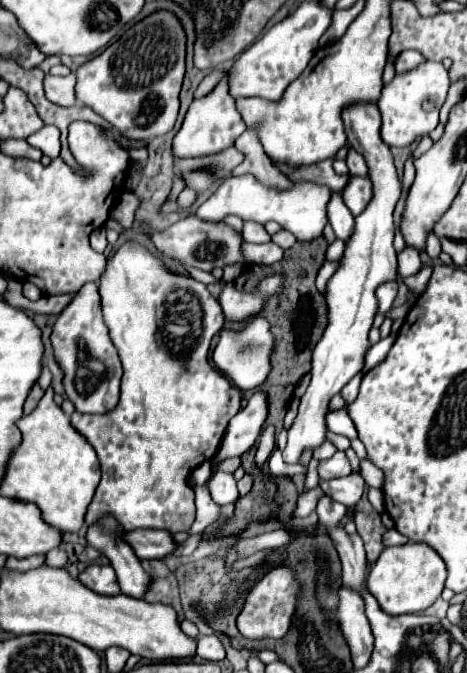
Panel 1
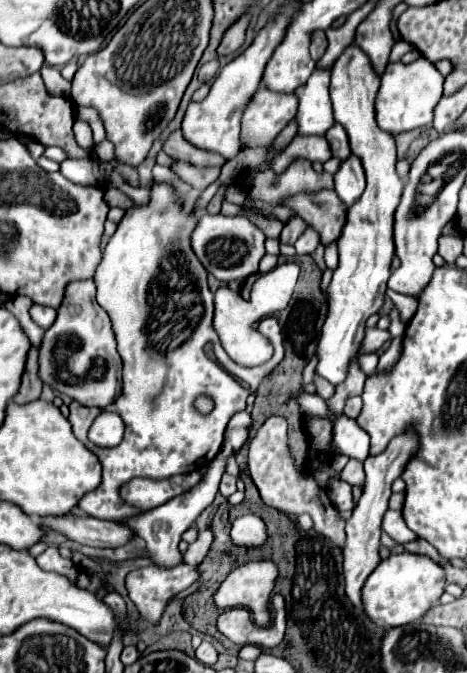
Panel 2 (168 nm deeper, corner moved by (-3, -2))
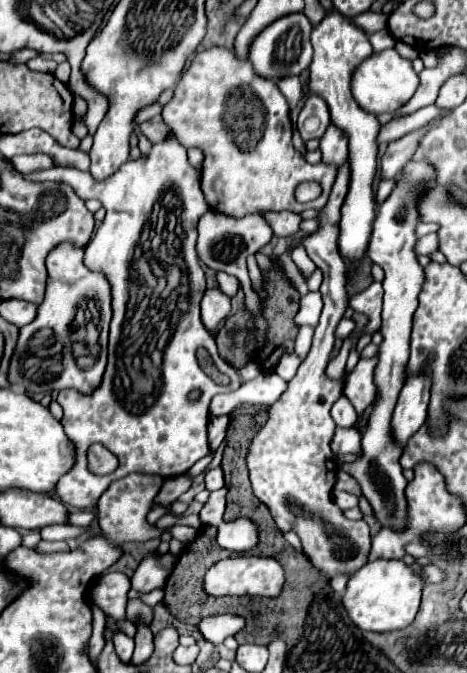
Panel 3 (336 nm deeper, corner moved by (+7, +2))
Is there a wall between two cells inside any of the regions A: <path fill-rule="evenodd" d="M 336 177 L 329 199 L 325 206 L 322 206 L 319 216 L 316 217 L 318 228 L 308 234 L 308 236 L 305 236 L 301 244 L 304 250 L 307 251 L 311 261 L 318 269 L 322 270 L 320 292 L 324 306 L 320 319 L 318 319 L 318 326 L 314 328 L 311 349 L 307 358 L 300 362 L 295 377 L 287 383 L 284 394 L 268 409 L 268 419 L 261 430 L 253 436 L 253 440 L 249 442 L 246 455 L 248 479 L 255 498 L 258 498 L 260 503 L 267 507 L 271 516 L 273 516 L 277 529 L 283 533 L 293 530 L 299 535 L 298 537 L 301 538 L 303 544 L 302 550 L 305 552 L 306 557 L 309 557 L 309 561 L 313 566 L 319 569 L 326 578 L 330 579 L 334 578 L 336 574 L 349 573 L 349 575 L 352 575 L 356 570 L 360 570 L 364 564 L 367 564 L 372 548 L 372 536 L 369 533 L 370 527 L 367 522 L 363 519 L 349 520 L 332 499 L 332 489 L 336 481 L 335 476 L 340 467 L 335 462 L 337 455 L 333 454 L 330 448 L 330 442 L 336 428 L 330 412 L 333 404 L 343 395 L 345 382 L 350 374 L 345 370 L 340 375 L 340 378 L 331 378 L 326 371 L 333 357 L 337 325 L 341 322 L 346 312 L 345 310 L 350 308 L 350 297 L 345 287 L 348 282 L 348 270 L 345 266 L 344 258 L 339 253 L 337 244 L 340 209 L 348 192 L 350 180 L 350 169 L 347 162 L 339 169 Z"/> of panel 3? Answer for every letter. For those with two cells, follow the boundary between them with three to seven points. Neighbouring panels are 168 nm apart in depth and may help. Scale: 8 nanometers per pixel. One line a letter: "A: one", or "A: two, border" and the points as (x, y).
A: one

